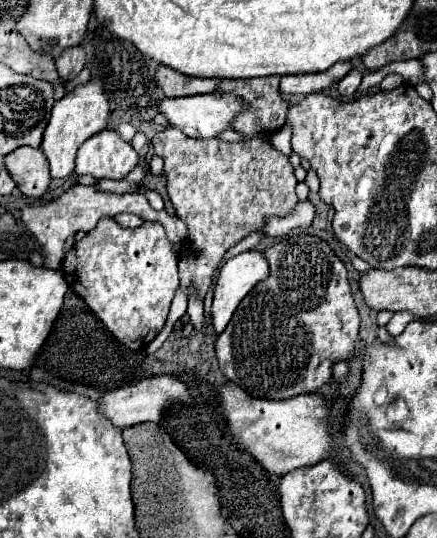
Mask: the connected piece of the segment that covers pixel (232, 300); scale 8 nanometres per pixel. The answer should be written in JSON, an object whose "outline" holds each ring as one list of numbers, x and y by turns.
{"outline":[[245,251,233,259,227,259,215,281,215,295,211,305,213,329,219,335,225,331,233,311,241,299,255,287,257,281,269,275,269,265,259,251]]}

